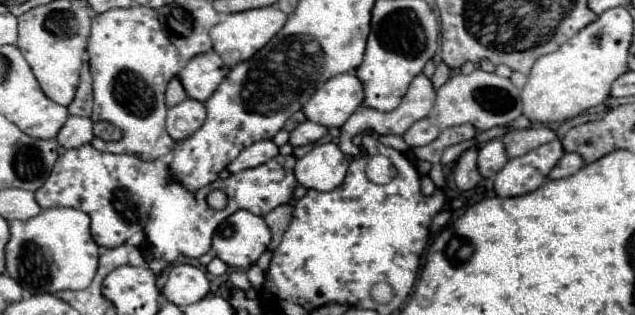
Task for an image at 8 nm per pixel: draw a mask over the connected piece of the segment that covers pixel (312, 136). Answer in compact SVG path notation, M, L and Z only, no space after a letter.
M305 120L303 124L299 124L299 126L291 132L289 144L291 144L291 146L315 144L315 142L319 142L319 140L325 138L325 136L327 136L327 128L325 128L325 126L319 126L319 124L313 124L313 122Z

